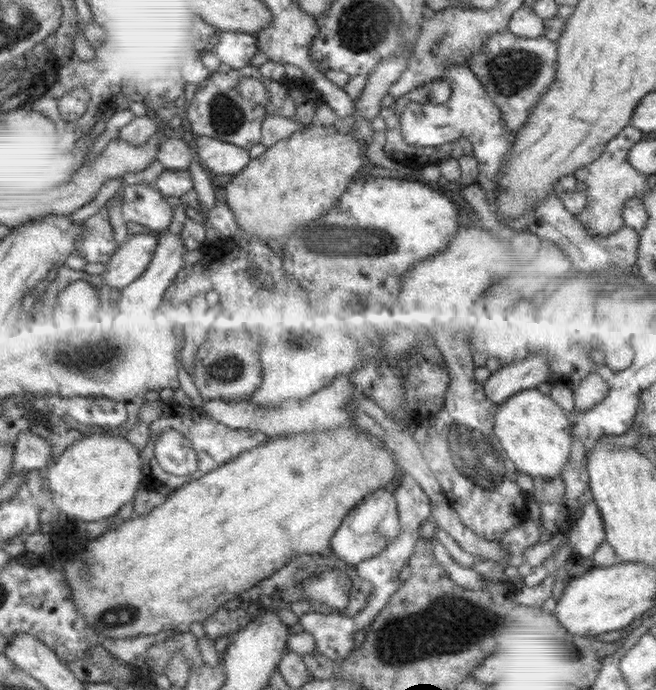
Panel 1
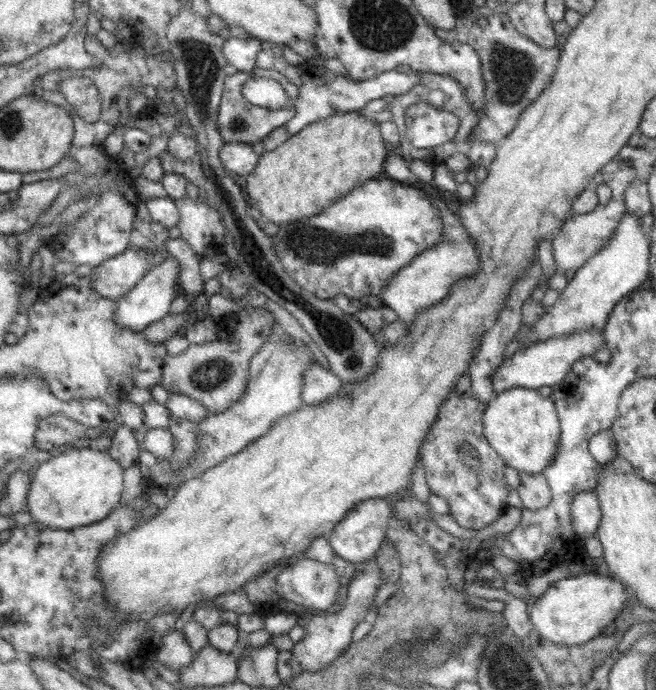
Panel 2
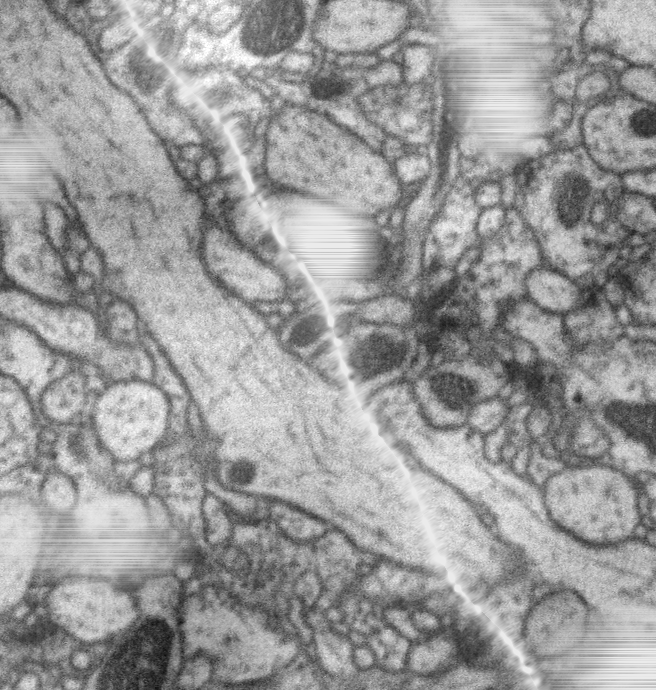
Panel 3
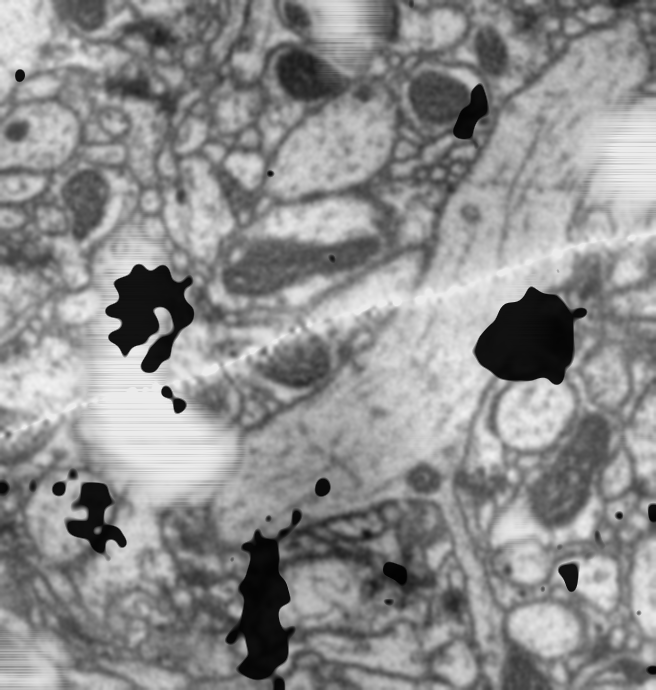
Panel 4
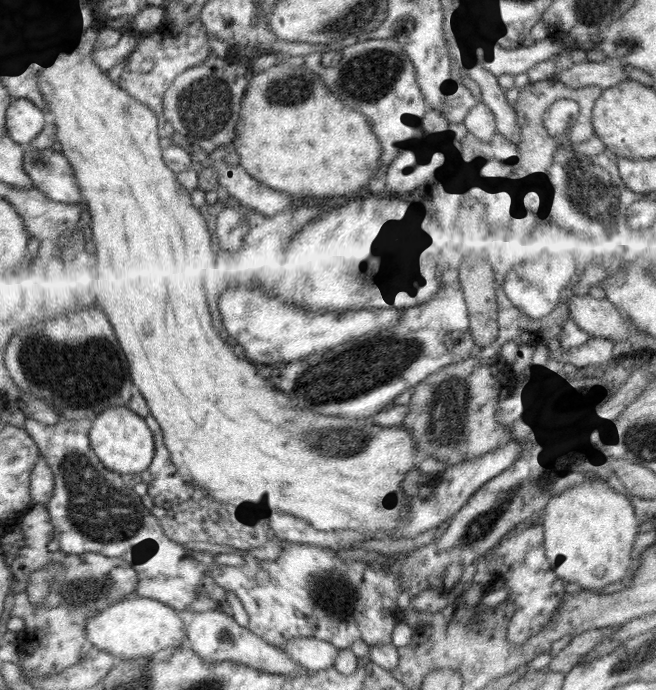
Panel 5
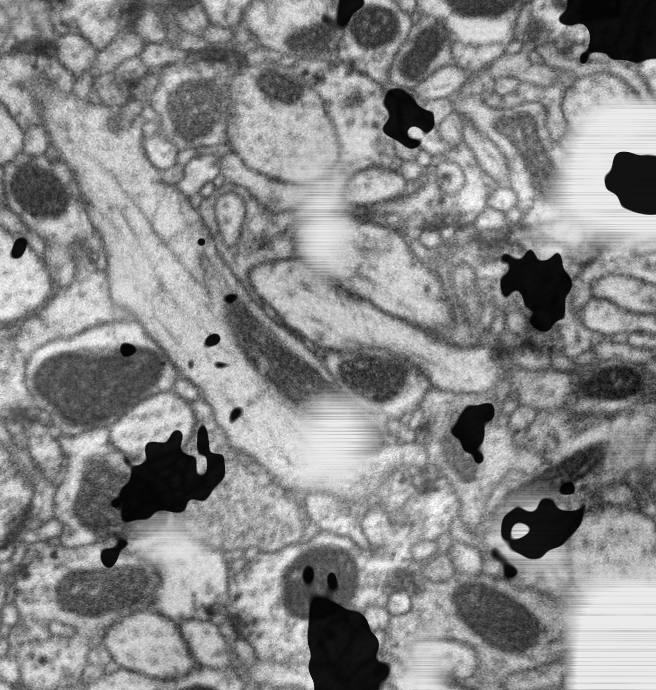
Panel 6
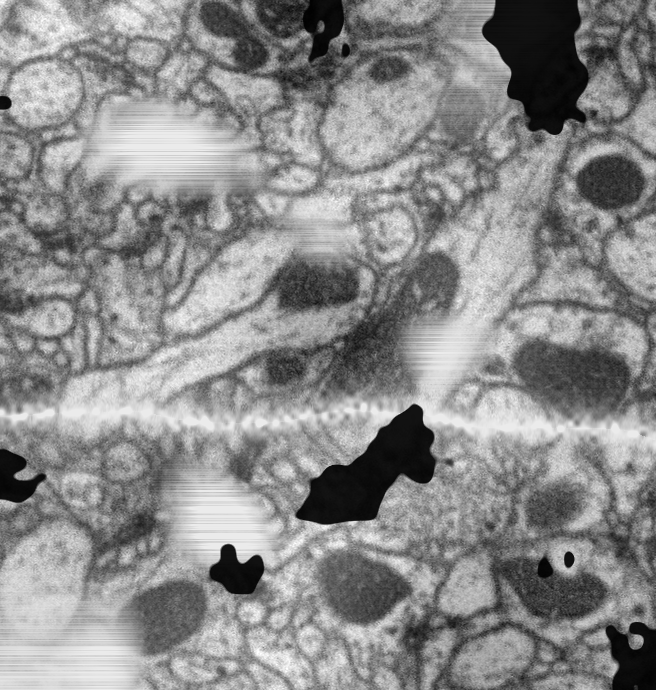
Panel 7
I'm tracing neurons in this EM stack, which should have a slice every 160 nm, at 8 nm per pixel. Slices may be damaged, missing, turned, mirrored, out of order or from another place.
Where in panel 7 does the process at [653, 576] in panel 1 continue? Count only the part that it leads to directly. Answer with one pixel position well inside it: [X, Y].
[494, 661]

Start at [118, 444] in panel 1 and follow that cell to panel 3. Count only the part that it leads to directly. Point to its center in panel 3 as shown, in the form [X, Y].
[598, 505]

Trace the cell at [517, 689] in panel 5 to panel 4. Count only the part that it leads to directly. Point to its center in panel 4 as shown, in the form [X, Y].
[95, 689]

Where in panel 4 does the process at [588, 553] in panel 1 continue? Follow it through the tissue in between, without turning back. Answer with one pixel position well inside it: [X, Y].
[617, 476]

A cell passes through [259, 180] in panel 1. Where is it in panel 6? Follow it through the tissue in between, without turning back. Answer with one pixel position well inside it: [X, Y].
[279, 127]

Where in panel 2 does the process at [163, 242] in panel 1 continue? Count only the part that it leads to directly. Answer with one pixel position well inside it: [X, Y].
[149, 301]

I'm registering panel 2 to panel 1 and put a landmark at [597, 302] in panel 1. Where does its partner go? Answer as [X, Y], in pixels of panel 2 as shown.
[606, 300]

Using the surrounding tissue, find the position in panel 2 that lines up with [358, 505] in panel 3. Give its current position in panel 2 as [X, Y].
[293, 511]

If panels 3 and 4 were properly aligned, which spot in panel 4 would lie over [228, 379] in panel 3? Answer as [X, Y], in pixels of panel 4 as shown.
[434, 383]

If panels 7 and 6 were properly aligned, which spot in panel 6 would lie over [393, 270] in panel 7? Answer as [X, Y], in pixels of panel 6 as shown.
[242, 270]

